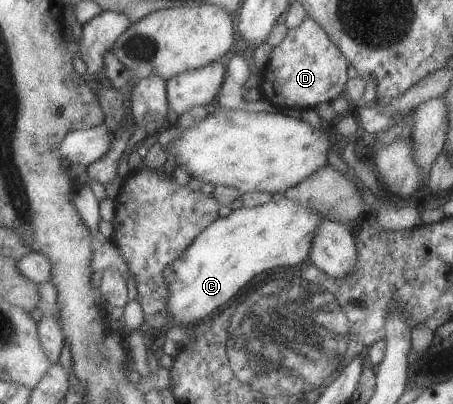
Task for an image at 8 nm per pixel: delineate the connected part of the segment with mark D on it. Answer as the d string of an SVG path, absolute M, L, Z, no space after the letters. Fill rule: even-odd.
M305 16L297 28L287 29L283 41L272 48L269 60L262 68L258 91L269 108L297 108L300 112L311 110L317 104L330 104L343 95L348 81L348 66L347 58L337 50L337 46L329 40L323 28L311 16Z

